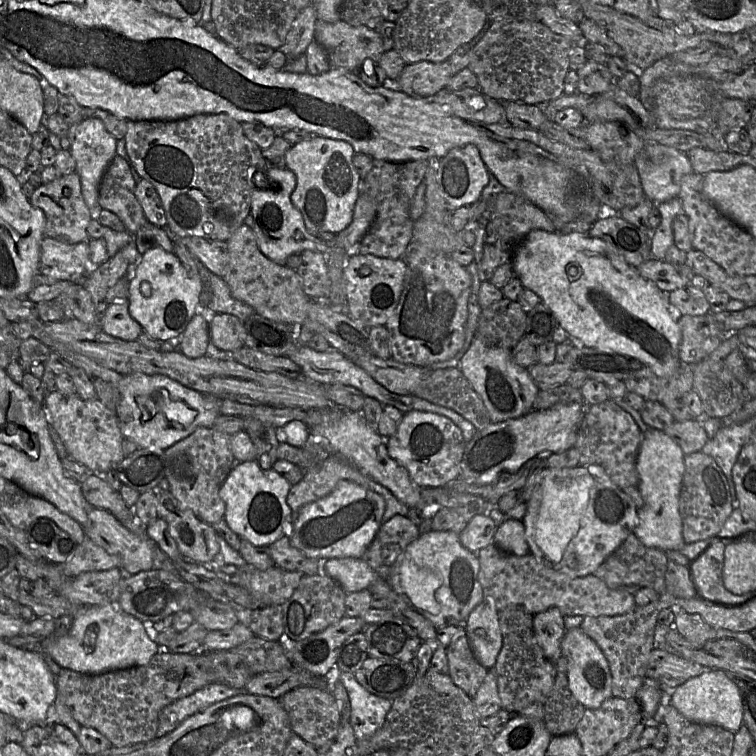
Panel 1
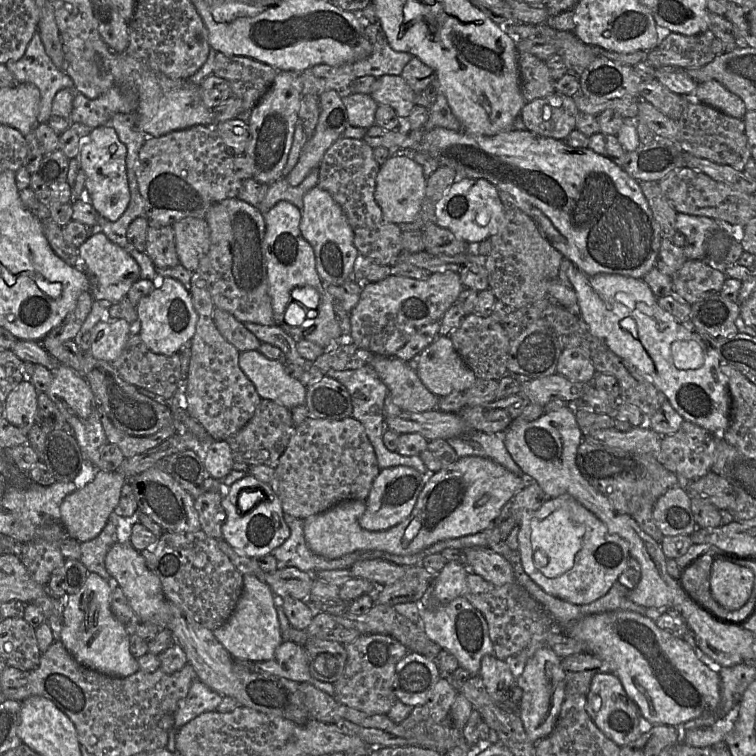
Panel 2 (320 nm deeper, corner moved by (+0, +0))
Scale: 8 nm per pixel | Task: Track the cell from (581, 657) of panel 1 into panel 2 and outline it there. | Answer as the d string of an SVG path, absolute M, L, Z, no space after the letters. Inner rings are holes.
M597 673L593 676L585 707L594 724L620 747L637 740L643 734L640 729L640 712L628 697L619 678L613 673Z

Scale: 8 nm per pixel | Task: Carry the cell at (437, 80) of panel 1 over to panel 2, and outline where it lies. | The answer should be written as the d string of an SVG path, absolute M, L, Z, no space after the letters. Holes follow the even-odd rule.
M384 75L377 79L371 96L379 105L388 105L398 117L407 119L415 107L416 93L401 76Z

